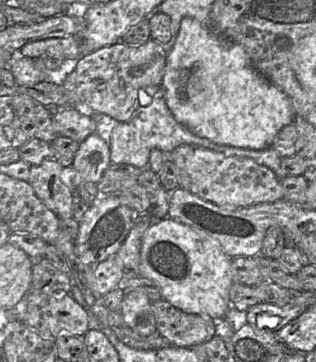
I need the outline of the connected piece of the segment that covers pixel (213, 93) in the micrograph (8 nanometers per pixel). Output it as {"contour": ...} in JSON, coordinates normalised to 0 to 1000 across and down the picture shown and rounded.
{"contour":[[[601,47],[573,55],[563,97],[528,146],[513,249],[525,287],[560,337],[620,376],[696,401],[839,412],[861,403],[880,365],[924,340],[937,318],[915,268],[813,199],[769,130],[687,97],[671,77]]]}

